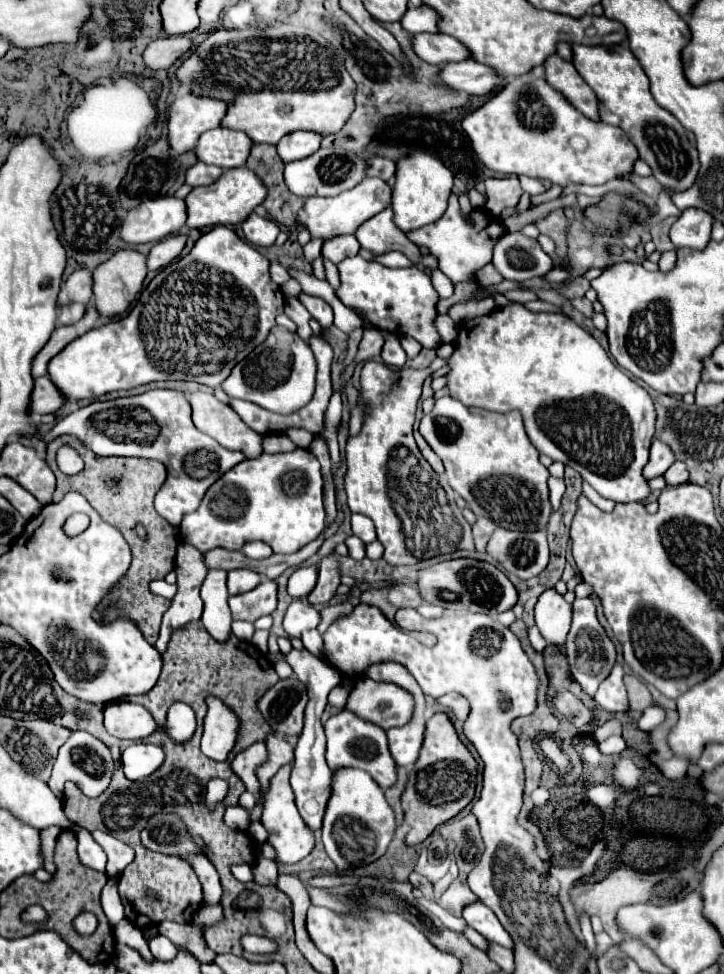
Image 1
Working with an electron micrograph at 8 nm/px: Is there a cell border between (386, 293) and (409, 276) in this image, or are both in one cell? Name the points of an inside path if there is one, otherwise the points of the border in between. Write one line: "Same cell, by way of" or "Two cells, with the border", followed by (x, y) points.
Same cell, by way of (401, 292)

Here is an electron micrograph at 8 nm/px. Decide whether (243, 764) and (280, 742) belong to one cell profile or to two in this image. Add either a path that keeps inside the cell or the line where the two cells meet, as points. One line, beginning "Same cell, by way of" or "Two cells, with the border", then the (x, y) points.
Two cells, with the border (261, 788), (257, 770), (260, 767), (262, 767), (262, 765), (265, 765), (268, 760), (267, 745), (265, 744), (265, 742)

